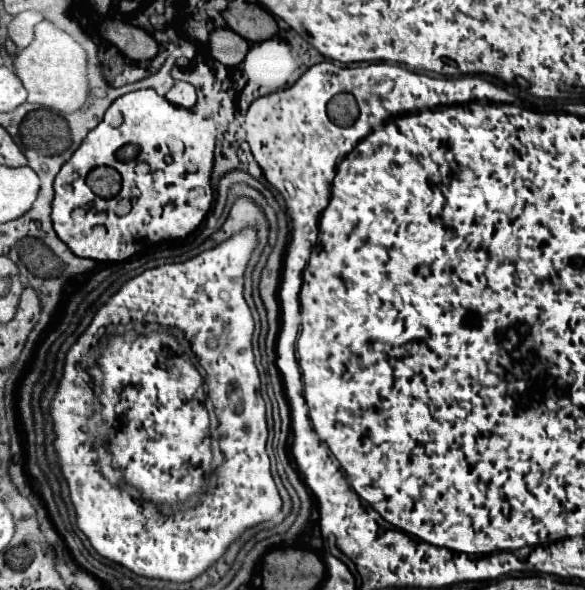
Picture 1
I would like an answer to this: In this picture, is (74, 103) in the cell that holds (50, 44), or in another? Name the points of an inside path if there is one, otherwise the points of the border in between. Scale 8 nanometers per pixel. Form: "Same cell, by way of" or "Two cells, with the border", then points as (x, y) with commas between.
Same cell, by way of (63, 74)

